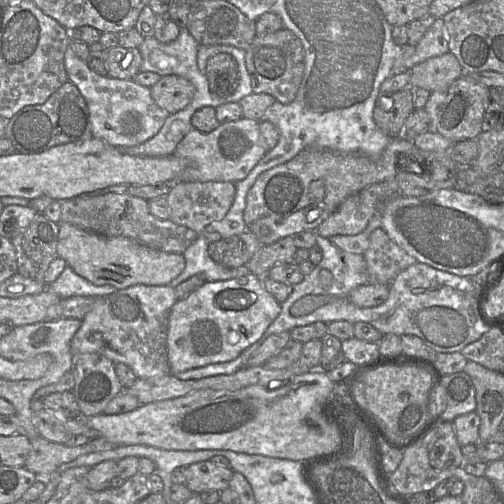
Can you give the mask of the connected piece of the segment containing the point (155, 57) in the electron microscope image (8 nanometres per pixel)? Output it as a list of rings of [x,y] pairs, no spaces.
[[[180,34],[173,42],[167,44],[161,43],[154,37],[145,38],[138,48],[142,55],[140,72],[154,72],[161,77],[168,75],[177,75],[182,77],[184,74],[176,72],[176,57],[169,57],[168,55],[170,55],[170,53],[165,49],[166,46],[176,44],[178,38],[180,38]]]

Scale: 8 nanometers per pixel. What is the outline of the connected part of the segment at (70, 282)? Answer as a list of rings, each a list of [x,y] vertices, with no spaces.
[[[66,266],[60,276],[46,286],[61,299],[72,296],[100,298],[117,291],[113,286],[97,286],[79,276],[70,266]]]

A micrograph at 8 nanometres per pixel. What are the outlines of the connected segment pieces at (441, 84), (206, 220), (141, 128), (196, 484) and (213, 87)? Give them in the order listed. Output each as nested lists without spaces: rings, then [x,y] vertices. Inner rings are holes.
[[[447,52],[415,64],[410,70],[410,87],[447,92],[453,81],[463,75],[456,56]]]
[[[180,182],[171,188],[166,199],[169,220],[174,224],[185,226],[202,233],[205,228],[216,221],[221,221],[232,206],[236,194],[234,182]]]
[[[72,39],[64,55],[64,65],[69,78],[84,97],[90,114],[92,135],[116,148],[140,145],[156,135],[170,115],[153,100],[150,88],[134,80],[100,76],[89,69],[72,48]]]
[[[209,460],[196,462],[186,467],[185,485],[194,493],[221,492],[229,488],[233,470],[217,466]]]
[[[216,54],[207,61],[205,76],[209,91],[218,97],[227,97],[235,92],[239,84],[239,68],[229,54]]]

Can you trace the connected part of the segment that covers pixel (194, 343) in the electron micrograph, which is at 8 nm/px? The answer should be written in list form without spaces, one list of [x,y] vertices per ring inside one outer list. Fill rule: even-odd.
[[[248,274],[223,281],[206,281],[188,296],[176,301],[169,314],[167,333],[168,362],[171,374],[231,361],[263,335],[280,314],[281,303],[267,292],[261,278]]]

